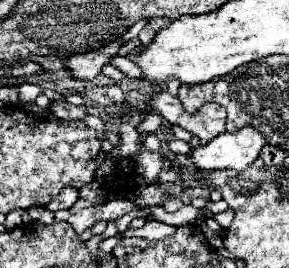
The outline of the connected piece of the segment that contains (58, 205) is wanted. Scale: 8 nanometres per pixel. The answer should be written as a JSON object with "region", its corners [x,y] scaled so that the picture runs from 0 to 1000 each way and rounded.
{"region":[[[221,701],[194,746],[180,746],[159,776],[194,791],[194,784],[242,784],[256,754],[270,746],[270,709],[263,701]]]}

